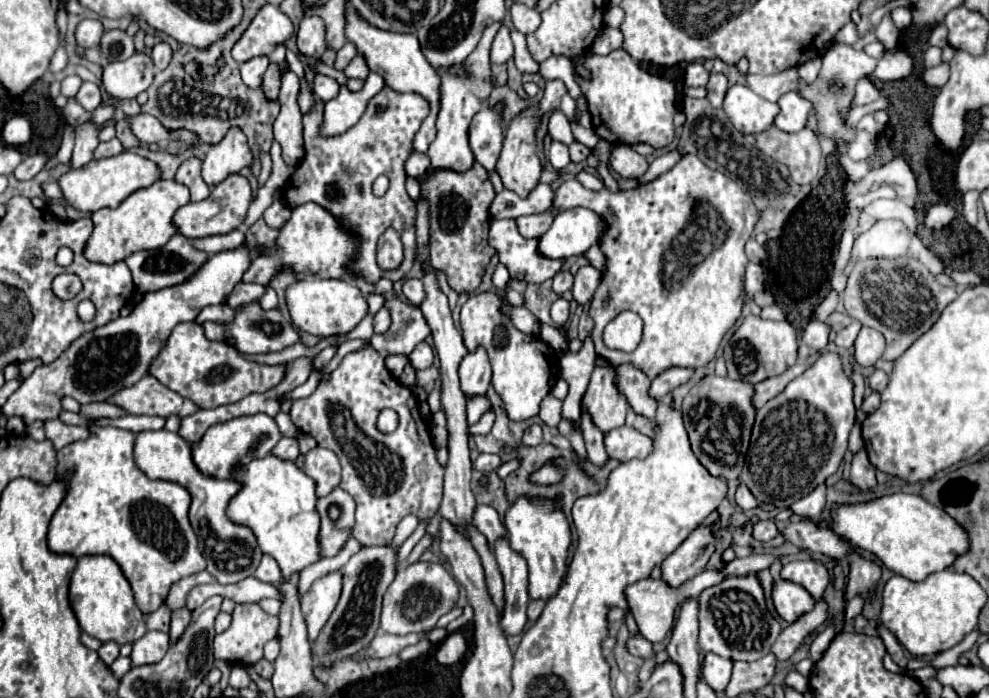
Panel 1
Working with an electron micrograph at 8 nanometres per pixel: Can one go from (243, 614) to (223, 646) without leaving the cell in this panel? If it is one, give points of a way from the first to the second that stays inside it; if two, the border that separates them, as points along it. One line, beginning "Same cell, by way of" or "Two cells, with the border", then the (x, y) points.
Same cell, by way of (235, 632)

